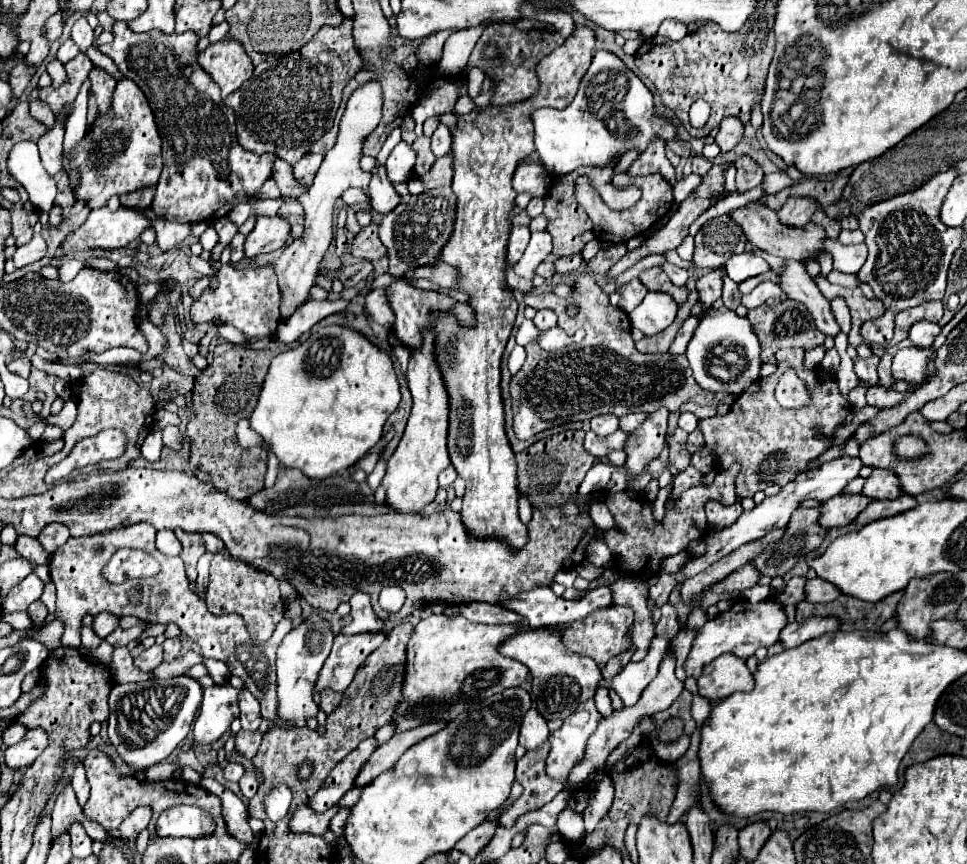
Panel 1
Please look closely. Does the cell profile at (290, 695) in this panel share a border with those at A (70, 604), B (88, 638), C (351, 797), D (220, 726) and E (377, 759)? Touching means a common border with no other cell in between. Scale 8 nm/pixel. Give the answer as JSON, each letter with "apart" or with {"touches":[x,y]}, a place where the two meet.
{"A":{"touches":[276,678]},"B":"apart","C":"apart","D":"apart","E":"apart"}

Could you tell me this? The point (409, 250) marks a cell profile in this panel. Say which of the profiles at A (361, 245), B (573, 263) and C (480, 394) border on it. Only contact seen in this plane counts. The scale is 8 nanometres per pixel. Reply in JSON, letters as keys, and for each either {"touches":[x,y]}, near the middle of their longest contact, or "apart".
{"A":{"touches":[381,241]},"B":"apart","C":{"touches":[452,224]}}

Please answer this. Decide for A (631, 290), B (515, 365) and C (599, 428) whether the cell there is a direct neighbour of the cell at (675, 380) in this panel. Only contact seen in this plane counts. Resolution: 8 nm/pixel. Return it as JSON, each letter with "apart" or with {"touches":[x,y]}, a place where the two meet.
{"A":{"touches":[623,309]},"B":{"touches":[523,363]},"C":{"touches":[604,414]}}

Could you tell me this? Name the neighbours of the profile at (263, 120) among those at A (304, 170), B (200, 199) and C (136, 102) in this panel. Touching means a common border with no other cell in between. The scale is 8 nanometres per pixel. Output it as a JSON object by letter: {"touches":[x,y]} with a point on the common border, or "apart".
{"A":{"touches":[301,158]},"B":{"touches":[237,135]},"C":"apart"}

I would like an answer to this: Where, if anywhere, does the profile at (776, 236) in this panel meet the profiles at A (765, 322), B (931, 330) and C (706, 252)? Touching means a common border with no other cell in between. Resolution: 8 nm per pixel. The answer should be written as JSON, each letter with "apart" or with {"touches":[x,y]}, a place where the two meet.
{"A":"apart","B":"apart","C":{"touches":[740,227]}}

